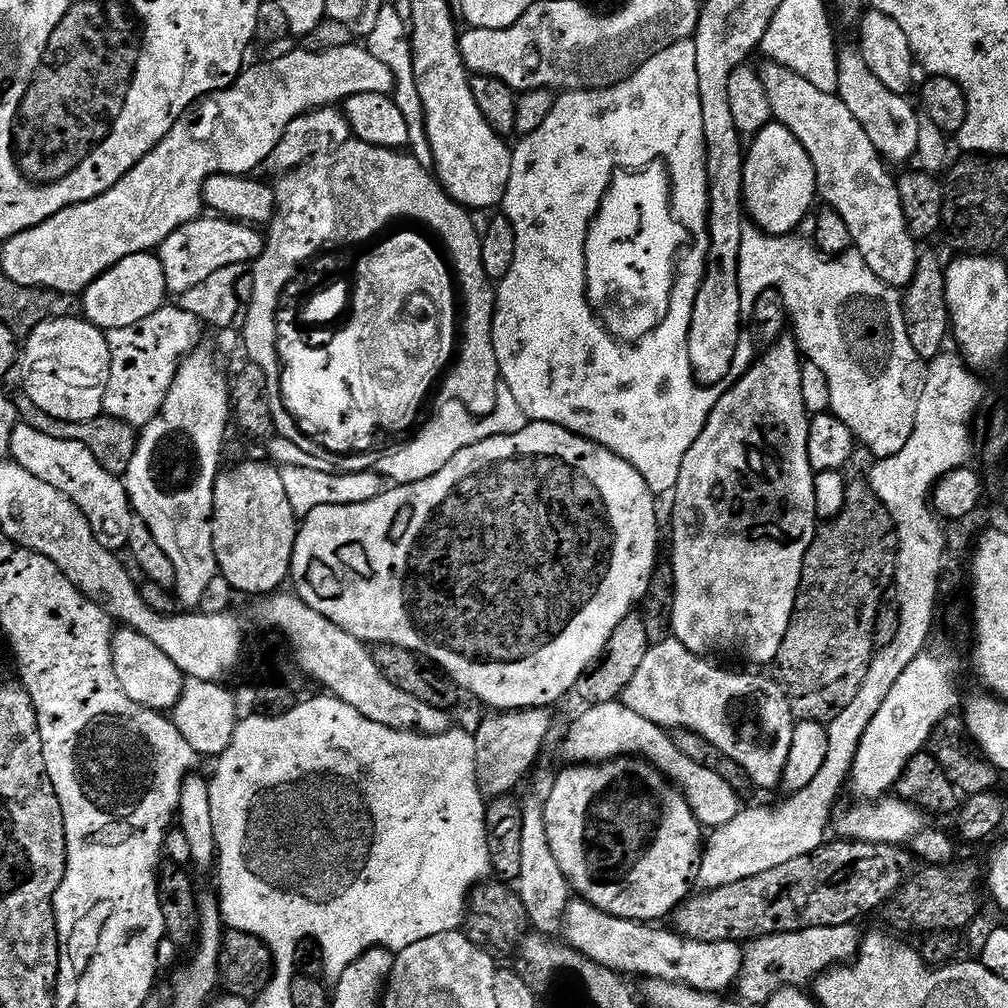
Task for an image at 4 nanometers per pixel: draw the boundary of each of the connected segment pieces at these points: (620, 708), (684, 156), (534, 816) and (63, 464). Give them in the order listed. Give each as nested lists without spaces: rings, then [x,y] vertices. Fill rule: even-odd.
[[[619,699],[604,705],[588,706],[583,710],[585,712],[569,726],[568,737],[564,740],[564,756],[569,765],[598,764],[615,760],[617,756],[641,756],[676,784],[694,810],[697,822],[705,829],[715,830],[726,826],[741,812],[742,799],[734,787],[714,771],[692,762],[682,754],[673,737],[659,724],[650,722],[650,718],[634,714],[634,710],[630,710]]]
[[[683,40],[662,50],[654,52],[645,64],[641,64],[628,79],[621,84],[611,84],[609,88],[577,88],[575,90],[564,90],[555,97],[554,107],[550,114],[546,114],[546,122],[538,126],[529,136],[519,141],[520,145],[512,148],[512,165],[510,166],[510,182],[506,186],[504,203],[502,205],[503,215],[507,216],[509,222],[514,226],[514,238],[516,249],[514,250],[514,266],[510,266],[508,273],[498,282],[496,290],[496,309],[494,310],[494,326],[492,337],[494,338],[494,354],[498,354],[498,366],[500,367],[500,378],[503,387],[516,399],[516,404],[528,415],[527,419],[541,424],[557,424],[566,430],[570,430],[575,436],[585,436],[604,448],[609,448],[615,456],[621,456],[623,460],[629,460],[633,468],[636,468],[642,478],[648,484],[648,488],[654,494],[660,492],[671,493],[678,482],[678,474],[682,474],[682,462],[686,462],[686,454],[690,454],[690,446],[698,442],[698,434],[706,426],[710,414],[716,403],[722,398],[725,389],[720,386],[701,386],[696,382],[696,375],[692,372],[690,354],[688,353],[688,335],[690,334],[690,322],[694,301],[688,296],[688,288],[696,284],[696,280],[704,277],[704,267],[708,265],[708,167],[706,166],[706,150],[704,149],[704,135],[702,134],[702,102],[698,102],[698,58],[696,57],[696,46],[692,40]],[[575,140],[584,140],[588,148],[579,148]],[[644,162],[658,162],[662,166],[664,177],[668,179],[671,193],[671,208],[673,219],[681,219],[681,223],[688,224],[692,232],[696,232],[700,238],[696,238],[696,248],[688,252],[682,258],[676,290],[672,296],[672,312],[662,322],[662,326],[651,326],[642,337],[631,344],[622,344],[622,340],[606,336],[604,334],[604,320],[608,320],[608,305],[596,303],[591,293],[591,277],[588,267],[588,228],[592,222],[598,219],[598,213],[604,210],[608,196],[611,196],[612,187],[616,182],[602,178],[608,174],[606,166],[640,166]]]
[[[538,799],[523,803],[522,850],[516,889],[526,906],[529,923],[543,935],[555,935],[563,929],[566,908],[572,898],[572,888],[562,874],[558,860],[550,850],[549,839],[546,837],[545,812],[543,803]]]
[[[17,423],[12,435],[11,459],[15,460],[34,478],[42,478],[47,484],[60,482],[63,476],[80,476],[80,484],[59,485],[60,492],[66,494],[82,510],[82,514],[90,522],[92,532],[104,548],[113,550],[127,549],[131,538],[131,528],[134,523],[134,511],[128,500],[125,481],[119,475],[100,464],[94,453],[82,442],[63,441],[50,438],[39,430],[31,429],[24,423]]]

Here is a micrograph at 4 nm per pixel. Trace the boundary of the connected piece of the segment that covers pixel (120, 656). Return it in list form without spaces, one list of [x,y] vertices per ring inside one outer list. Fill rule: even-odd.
[[[127,626],[121,627],[112,641],[112,657],[116,673],[122,682],[122,690],[126,690],[126,694],[131,700],[138,702],[138,706],[146,706],[150,710],[163,713],[175,709],[184,694],[186,677],[178,670],[178,666],[174,666],[174,662],[170,662],[170,658],[166,658],[166,654],[162,654],[162,650],[158,650],[158,646],[154,646],[154,642],[150,642],[150,638],[146,638],[141,632],[136,632]]]

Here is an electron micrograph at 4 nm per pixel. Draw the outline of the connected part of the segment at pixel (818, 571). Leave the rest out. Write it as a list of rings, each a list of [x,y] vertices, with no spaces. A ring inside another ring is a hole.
[[[852,480],[841,512],[817,527],[816,537],[806,550],[790,626],[774,661],[775,667],[780,667],[787,707],[797,721],[813,720],[827,726],[857,698],[877,651],[876,619],[885,599],[884,591],[893,587],[898,554],[895,522],[886,506],[868,482]]]

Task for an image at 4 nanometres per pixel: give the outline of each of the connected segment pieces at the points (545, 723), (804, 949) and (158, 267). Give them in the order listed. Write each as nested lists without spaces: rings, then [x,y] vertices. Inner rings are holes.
[[[548,708],[504,710],[492,714],[489,720],[481,722],[480,729],[475,729],[476,779],[485,797],[506,796],[517,791],[515,788],[523,782],[548,740],[548,731],[552,728],[550,713]]]
[[[856,924],[807,928],[797,932],[783,932],[761,936],[743,949],[744,961],[738,979],[741,1001],[767,1005],[768,999],[783,988],[808,986],[825,972],[849,963],[859,953],[862,932]]]
[[[151,251],[131,254],[102,273],[83,291],[82,316],[89,324],[101,330],[133,326],[163,307],[169,296],[166,274],[159,255]]]

